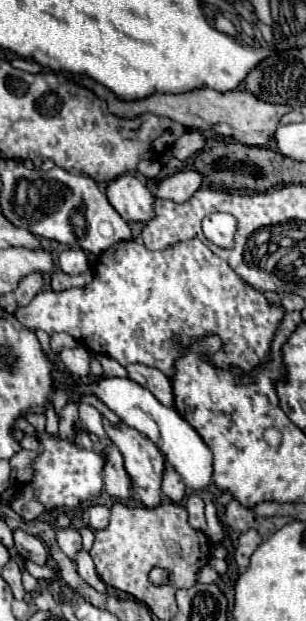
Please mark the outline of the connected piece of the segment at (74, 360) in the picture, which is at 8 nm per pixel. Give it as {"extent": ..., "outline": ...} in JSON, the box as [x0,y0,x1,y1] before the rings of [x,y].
{"extent":[59,346,91,378],"outline":[[[77,346],[77,348],[63,348],[61,354],[59,354],[65,370],[69,374],[75,374],[75,376],[81,376],[81,378],[87,378],[89,376],[89,362],[91,362],[91,356],[89,352],[83,348],[83,346]]]}

